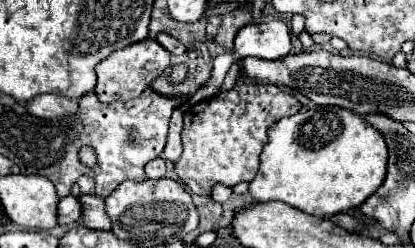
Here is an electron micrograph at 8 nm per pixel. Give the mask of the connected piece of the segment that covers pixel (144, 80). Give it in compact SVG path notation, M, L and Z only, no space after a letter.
M144 39L142 43L134 43L122 51L114 51L114 55L108 55L104 61L100 61L96 65L98 83L96 83L94 93L102 103L112 103L118 99L122 99L122 101L134 99L134 97L142 95L142 91L158 75L162 75L168 67L170 67L170 53L158 41Z

